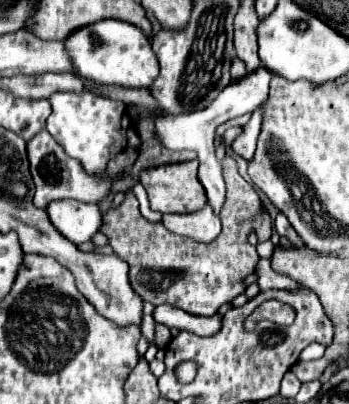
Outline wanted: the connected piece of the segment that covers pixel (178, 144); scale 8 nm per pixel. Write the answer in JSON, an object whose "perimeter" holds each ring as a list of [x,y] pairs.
{"perimeter":[[[264,67],[256,69],[254,73],[248,73],[242,79],[232,81],[204,111],[194,111],[194,113],[182,113],[182,115],[170,115],[164,113],[160,117],[154,117],[156,121],[156,135],[162,141],[162,145],[170,151],[182,151],[182,149],[194,149],[198,153],[198,177],[200,183],[206,189],[206,197],[208,197],[208,205],[212,207],[212,211],[218,215],[222,209],[222,203],[226,199],[226,183],[222,177],[222,165],[216,159],[216,151],[214,151],[214,129],[232,119],[232,117],[240,117],[244,113],[252,113],[254,109],[258,109],[266,99],[268,99],[268,91],[270,91],[270,79],[274,77],[274,73],[264,71]]]}

